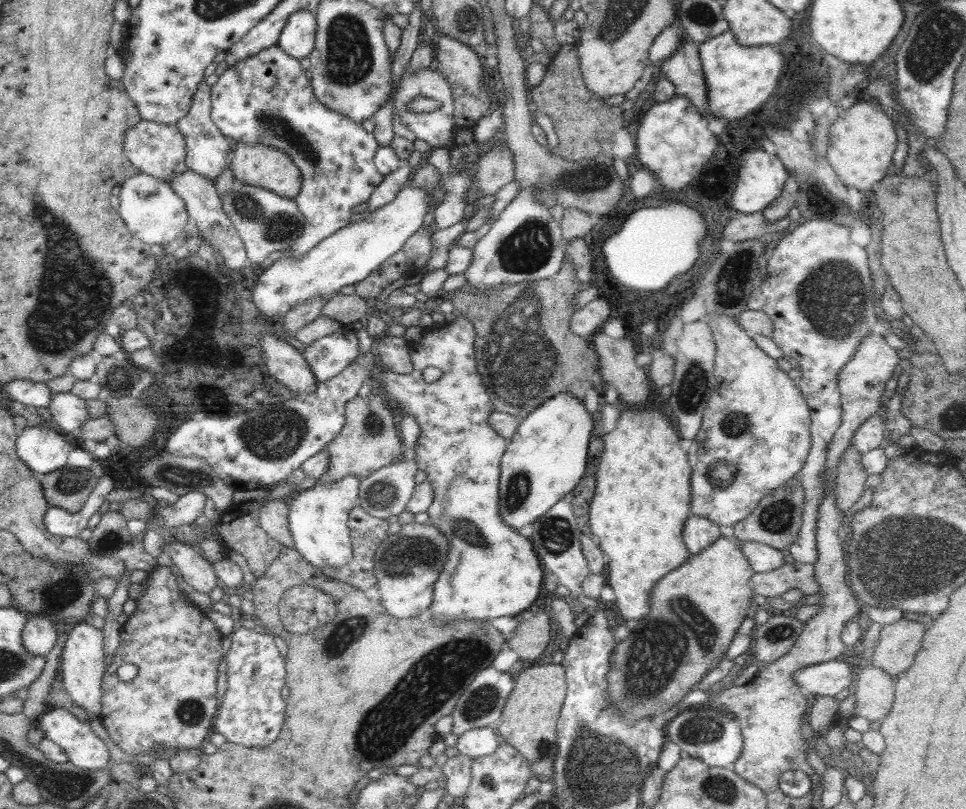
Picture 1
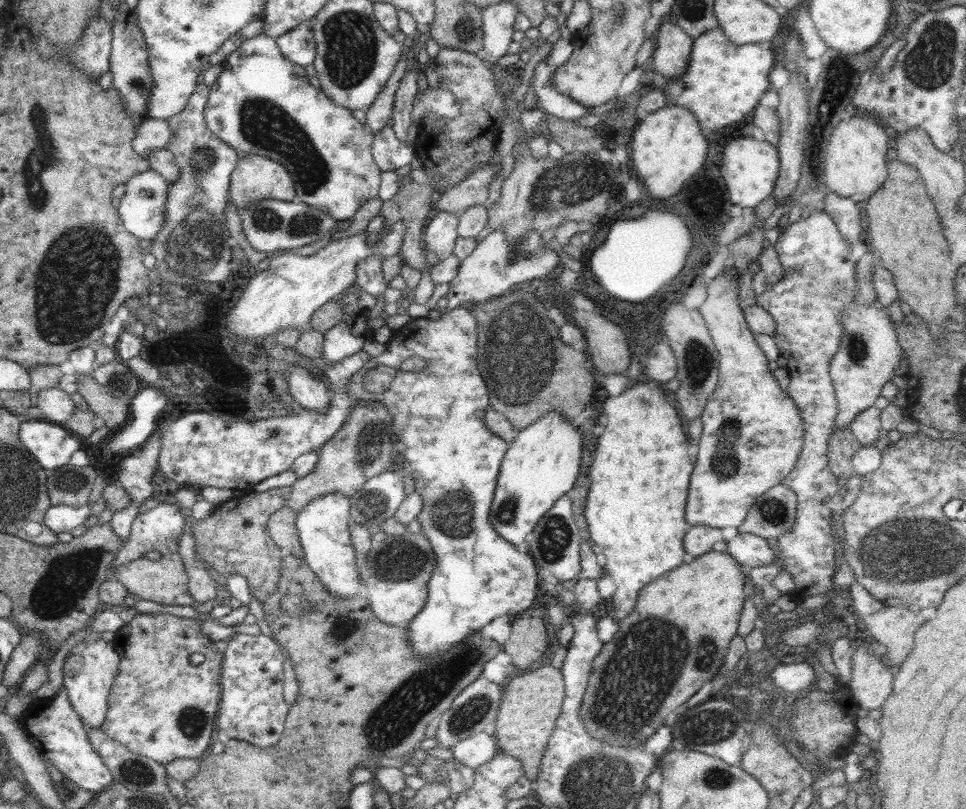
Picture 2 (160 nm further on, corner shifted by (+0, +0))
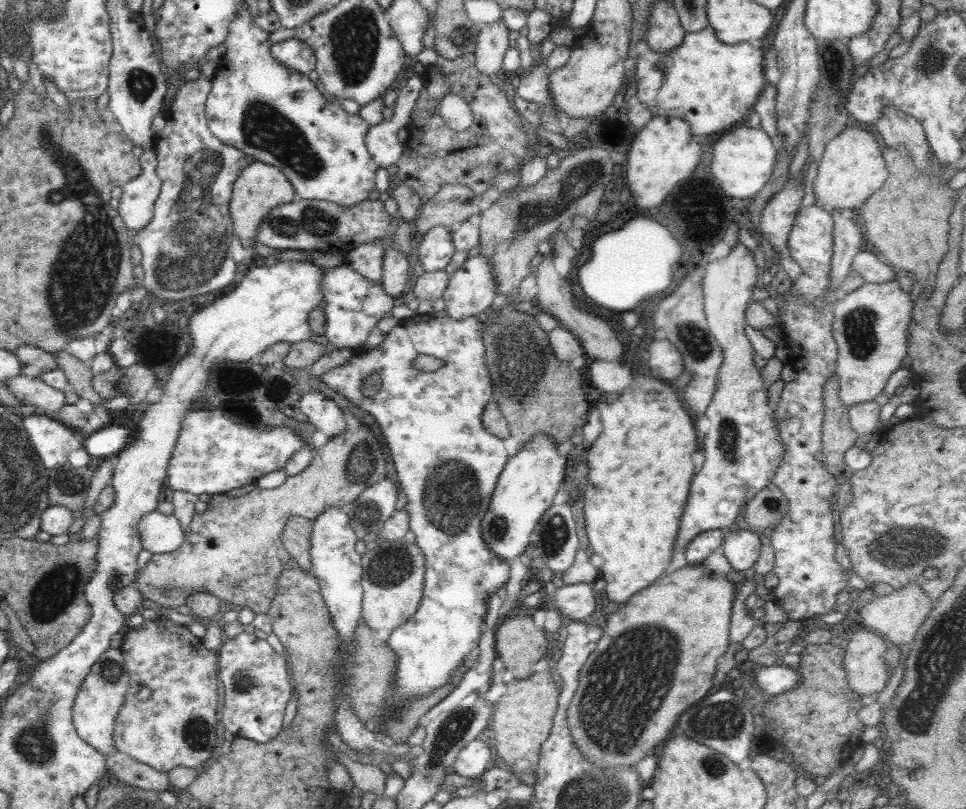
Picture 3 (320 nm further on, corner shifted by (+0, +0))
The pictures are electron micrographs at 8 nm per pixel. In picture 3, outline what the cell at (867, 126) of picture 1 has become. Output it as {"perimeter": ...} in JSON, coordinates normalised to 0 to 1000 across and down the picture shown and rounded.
{"perimeter":[[[874,157],[865,171],[859,171],[847,201],[847,214],[842,227],[845,252],[854,258],[881,257],[887,261],[892,250],[913,232],[921,218],[912,182],[905,166],[890,157]]]}

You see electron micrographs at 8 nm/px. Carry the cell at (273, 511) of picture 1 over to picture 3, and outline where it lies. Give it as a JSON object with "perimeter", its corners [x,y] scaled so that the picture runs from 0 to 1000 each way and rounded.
{"perimeter":[[[301,638],[291,658],[291,670],[298,685],[310,701],[323,708],[322,698],[322,655],[324,645],[313,638]]]}

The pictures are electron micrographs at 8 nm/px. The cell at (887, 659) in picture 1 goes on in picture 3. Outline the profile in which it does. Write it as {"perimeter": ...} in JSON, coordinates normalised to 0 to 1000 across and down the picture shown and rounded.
{"perimeter":[[[940,721],[937,726],[925,728],[919,735],[910,735],[896,745],[888,759],[891,760],[896,776],[911,785],[920,799],[933,800],[936,803],[950,784],[955,766],[965,754],[967,743],[957,734],[957,731],[948,721]]]}

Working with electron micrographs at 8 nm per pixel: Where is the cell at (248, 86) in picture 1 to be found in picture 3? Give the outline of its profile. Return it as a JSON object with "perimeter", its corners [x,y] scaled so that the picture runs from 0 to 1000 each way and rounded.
{"perimeter":[[[251,5],[245,21],[237,30],[236,42],[233,49],[235,63],[225,78],[225,90],[223,90],[219,96],[220,105],[217,108],[217,114],[215,115],[215,121],[212,126],[212,142],[215,161],[217,161],[219,167],[224,168],[226,173],[230,174],[232,178],[245,183],[251,189],[258,192],[260,197],[281,203],[282,205],[289,208],[302,226],[308,246],[339,247],[346,252],[354,253],[355,256],[373,252],[376,247],[381,246],[381,240],[383,240],[383,236],[388,232],[388,215],[389,209],[392,206],[391,203],[389,203],[389,199],[385,195],[378,177],[379,166],[381,166],[383,153],[381,153],[381,151],[379,151],[372,141],[365,142],[358,138],[353,132],[352,124],[349,122],[348,125],[344,125],[337,114],[333,116],[327,105],[325,105],[326,101],[321,100],[319,93],[311,91],[307,87],[302,84],[299,85],[291,77],[288,77],[281,68],[282,54],[278,52],[278,44],[280,40],[269,36],[269,33],[261,26],[257,5]]]}

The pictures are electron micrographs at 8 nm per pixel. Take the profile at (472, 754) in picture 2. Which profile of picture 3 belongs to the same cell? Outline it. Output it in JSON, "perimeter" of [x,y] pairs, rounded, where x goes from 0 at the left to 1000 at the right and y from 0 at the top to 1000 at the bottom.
{"perimeter":[[[493,912],[474,931],[467,949],[476,959],[493,962],[500,958],[506,943],[512,938],[507,921]]]}

